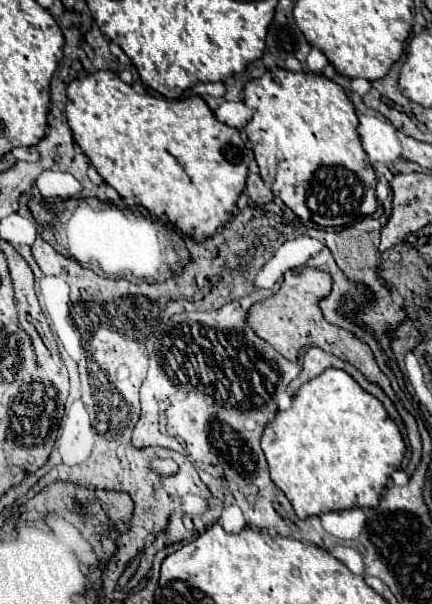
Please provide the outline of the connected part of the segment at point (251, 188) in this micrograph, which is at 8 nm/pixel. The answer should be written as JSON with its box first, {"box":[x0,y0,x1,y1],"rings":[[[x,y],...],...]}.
{"box":[246,175,274,205],"rings":[[[248,175],[248,185],[246,185],[246,193],[248,197],[256,203],[256,205],[266,205],[274,199],[274,193],[264,185],[264,181],[260,179],[260,175]]]}

